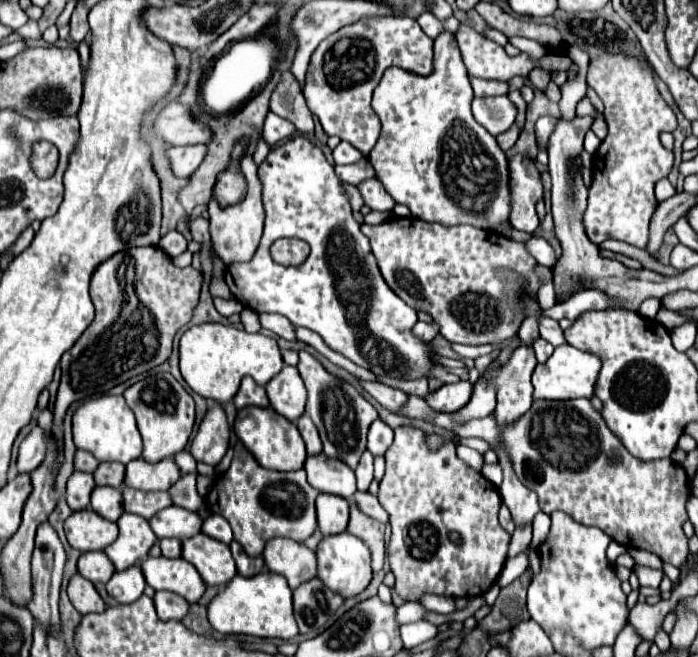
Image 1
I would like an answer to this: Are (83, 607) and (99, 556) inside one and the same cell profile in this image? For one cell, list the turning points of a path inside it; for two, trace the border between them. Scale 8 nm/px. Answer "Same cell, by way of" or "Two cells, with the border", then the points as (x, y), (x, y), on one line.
Two cells, with the border (78, 572), (85, 579), (93, 583), (108, 607)

